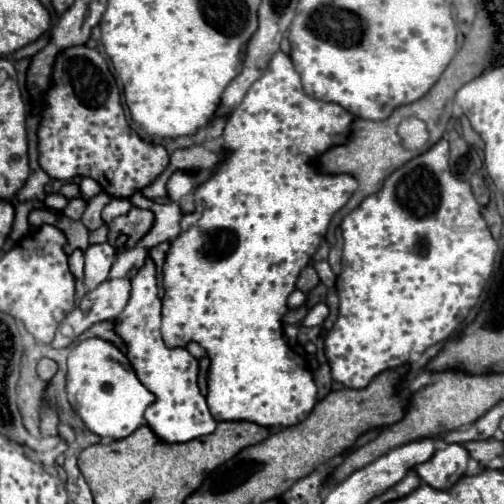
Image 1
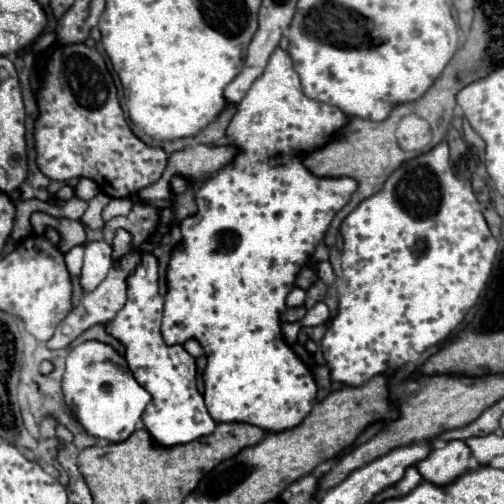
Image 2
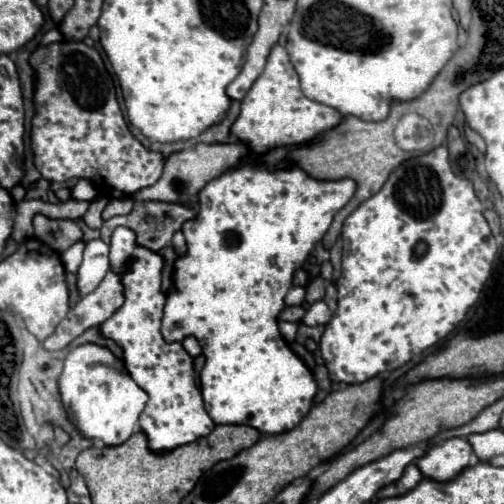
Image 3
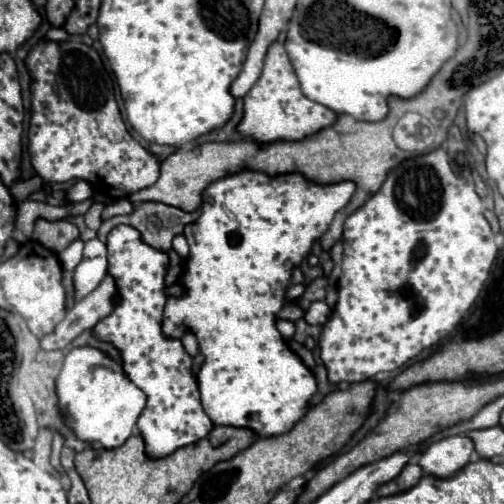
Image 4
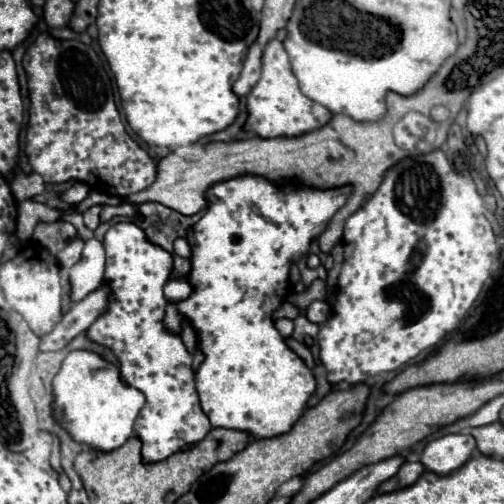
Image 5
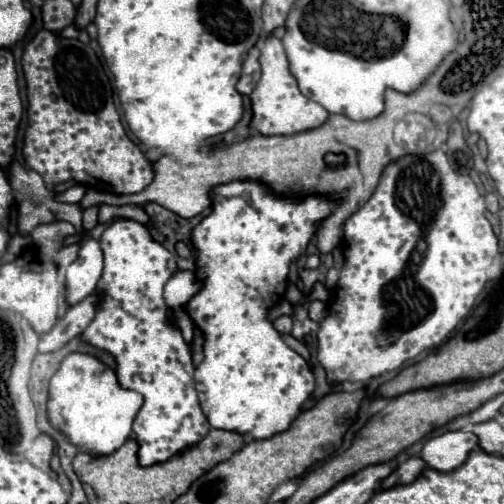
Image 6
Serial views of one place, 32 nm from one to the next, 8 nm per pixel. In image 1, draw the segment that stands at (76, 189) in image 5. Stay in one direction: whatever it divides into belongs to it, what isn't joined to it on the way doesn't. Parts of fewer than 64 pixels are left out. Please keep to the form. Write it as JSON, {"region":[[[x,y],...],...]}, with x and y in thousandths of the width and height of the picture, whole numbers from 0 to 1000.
{"region":[[[163,353],[163,361],[159,361],[159,389],[163,389],[167,397],[187,393],[194,381],[198,381],[198,369],[194,369],[190,357],[183,357],[183,353]]]}

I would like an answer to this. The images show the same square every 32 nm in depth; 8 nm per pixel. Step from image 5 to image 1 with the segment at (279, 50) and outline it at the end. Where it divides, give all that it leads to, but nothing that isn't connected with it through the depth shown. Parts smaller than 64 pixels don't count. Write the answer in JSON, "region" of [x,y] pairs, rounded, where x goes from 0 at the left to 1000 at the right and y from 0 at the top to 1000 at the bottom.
{"region":[[[560,99],[548,103],[548,111],[540,111],[524,147],[496,171],[492,187],[472,206],[472,214],[460,222],[460,230],[444,254],[444,298],[456,302],[452,306],[456,313],[448,321],[440,321],[417,345],[417,353],[413,349],[401,353],[401,361],[385,377],[389,417],[381,425],[361,429],[361,437],[357,437],[361,460],[337,484],[329,524],[325,524],[325,575],[329,575],[329,583],[325,583],[325,611],[321,611],[321,671],[325,671],[325,683],[333,690],[349,690],[349,687],[365,690],[373,679],[393,679],[409,694],[409,702],[417,710],[409,798],[413,798],[413,813],[421,817],[421,829],[429,837],[492,833],[492,837],[516,841],[524,849],[552,853],[552,849],[571,849],[571,845],[603,833],[627,802],[627,762],[619,754],[619,742],[615,742],[607,718],[567,683],[563,659],[560,659],[560,627],[571,619],[567,591],[587,571],[587,552],[591,552],[595,536],[615,520],[619,504],[631,496],[659,429],[690,401],[690,393],[706,377],[706,357],[698,349],[631,345],[623,333],[615,333],[619,310],[631,310],[635,302],[643,302],[659,286],[679,286],[690,274],[690,266],[698,258],[698,242],[702,242],[702,230],[694,222],[687,222],[683,214],[675,214],[671,206],[655,206],[655,202],[639,202],[639,198],[607,190],[599,179],[599,167],[595,167],[595,151],[579,131],[575,111],[563,107]]]}

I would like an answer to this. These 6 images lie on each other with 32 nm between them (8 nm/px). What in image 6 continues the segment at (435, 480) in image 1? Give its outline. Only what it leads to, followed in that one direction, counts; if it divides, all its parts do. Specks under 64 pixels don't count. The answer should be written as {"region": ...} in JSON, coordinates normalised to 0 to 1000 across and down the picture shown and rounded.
{"region":[[[889,853],[873,865],[845,873],[833,909],[861,933],[893,937],[929,909],[933,893],[948,889],[948,865],[917,853]]]}

